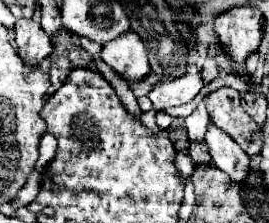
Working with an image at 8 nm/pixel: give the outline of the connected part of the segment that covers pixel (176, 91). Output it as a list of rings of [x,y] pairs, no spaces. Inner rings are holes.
[[[185,73],[173,81],[165,81],[165,83],[155,83],[151,93],[147,95],[153,103],[153,109],[167,109],[171,105],[183,105],[189,103],[199,91],[203,89],[203,81],[201,75],[191,75]]]

